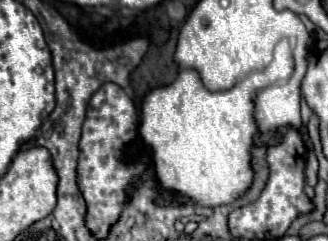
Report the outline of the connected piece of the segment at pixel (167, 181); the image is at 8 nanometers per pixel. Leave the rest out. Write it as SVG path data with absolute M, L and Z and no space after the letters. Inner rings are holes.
M280 40L280 44L274 50L274 60L270 66L260 72L252 74L250 78L238 82L234 88L226 92L210 92L204 88L200 76L196 70L182 70L178 78L164 86L164 88L154 88L152 92L146 94L142 102L142 122L140 122L140 140L150 152L150 158L154 162L156 178L166 190L174 190L180 194L182 200L190 200L198 206L214 208L220 204L230 204L234 202L240 194L244 194L250 184L252 184L252 168L250 168L250 150L252 150L252 140L256 134L256 124L252 118L254 112L254 94L272 84L272 82L282 82L288 80L294 72L294 60L292 60L292 50L286 40Z

